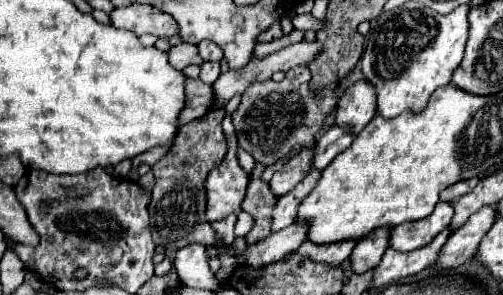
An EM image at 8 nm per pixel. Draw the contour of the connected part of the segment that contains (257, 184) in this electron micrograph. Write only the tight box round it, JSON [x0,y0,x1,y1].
[241,163,276,245]

